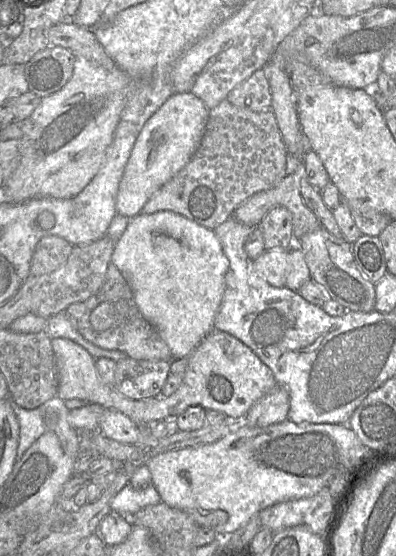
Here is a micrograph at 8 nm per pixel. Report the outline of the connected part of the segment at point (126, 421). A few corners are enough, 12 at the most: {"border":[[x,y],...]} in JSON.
{"border":[[105,409],[99,431],[133,445],[142,427],[119,411]]}

